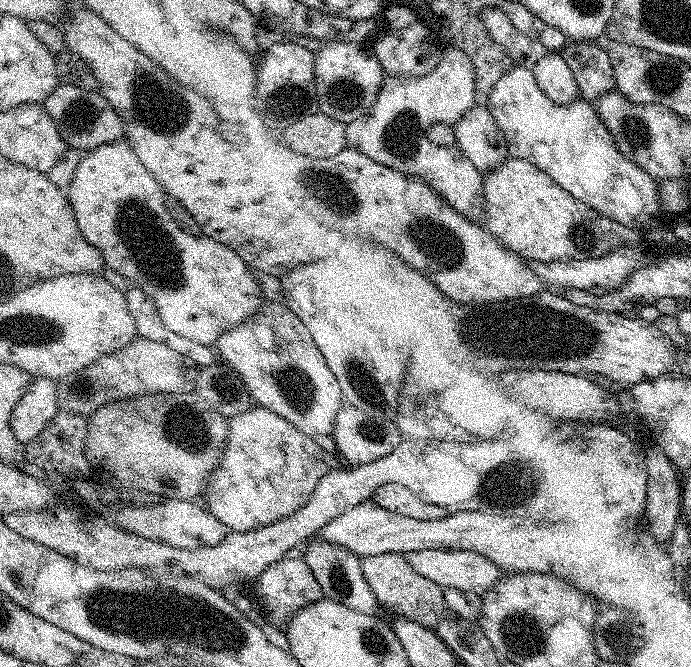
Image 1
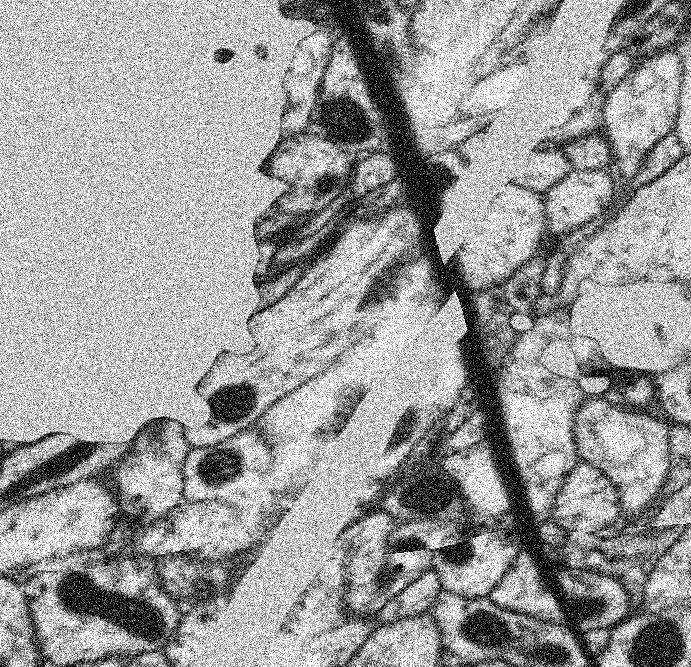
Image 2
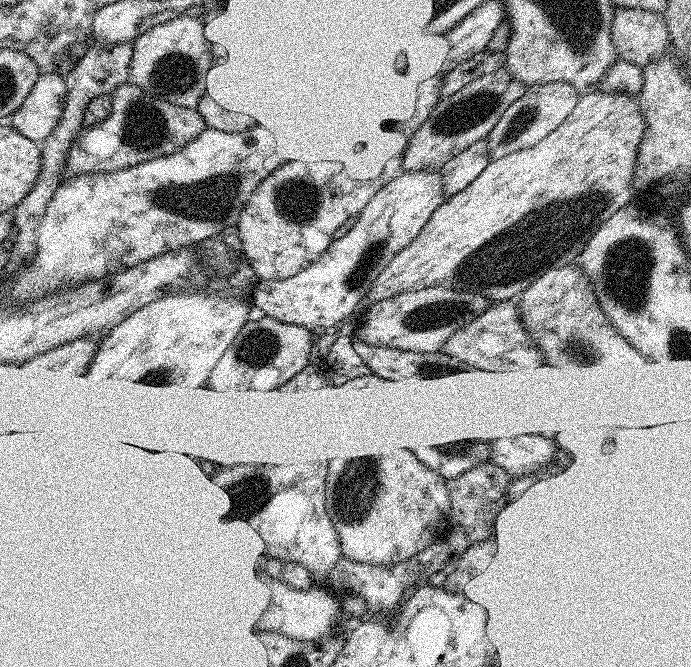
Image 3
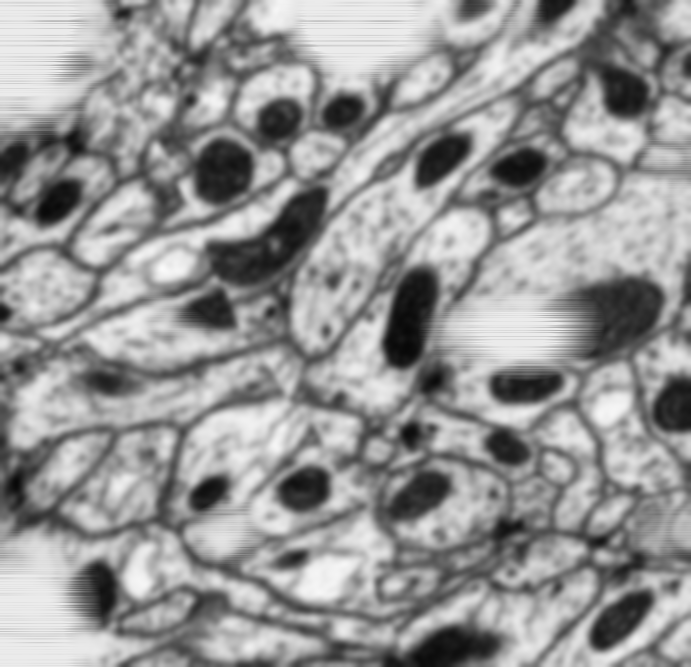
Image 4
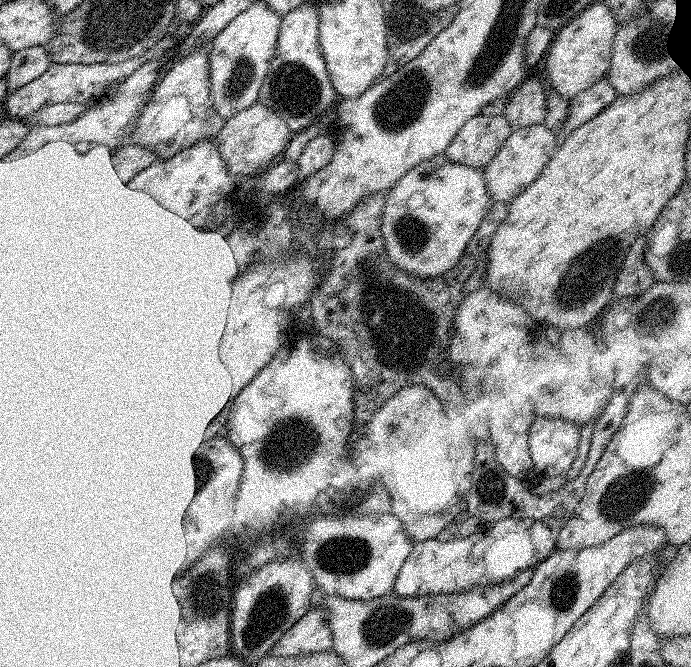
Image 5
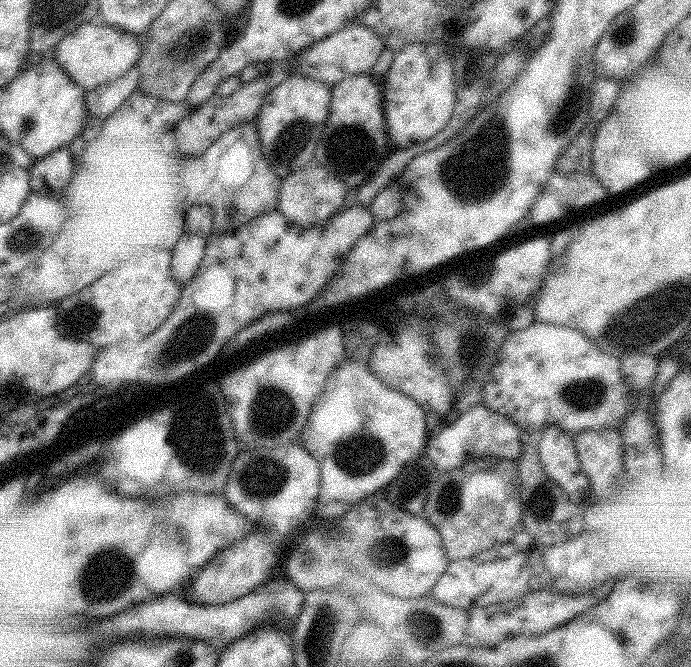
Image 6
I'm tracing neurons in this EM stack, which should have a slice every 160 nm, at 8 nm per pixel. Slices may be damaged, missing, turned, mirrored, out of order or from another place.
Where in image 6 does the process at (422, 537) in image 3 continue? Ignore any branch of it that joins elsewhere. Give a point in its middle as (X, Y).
(477, 506)

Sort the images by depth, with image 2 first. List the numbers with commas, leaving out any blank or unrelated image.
2, 5, 6, 1, 4, 3

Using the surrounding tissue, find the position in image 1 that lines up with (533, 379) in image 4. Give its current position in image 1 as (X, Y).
(39, 328)

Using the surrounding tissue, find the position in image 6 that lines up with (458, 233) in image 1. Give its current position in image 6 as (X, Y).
(188, 317)

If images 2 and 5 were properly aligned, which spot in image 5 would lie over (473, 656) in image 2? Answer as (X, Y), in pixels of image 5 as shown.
(389, 658)

